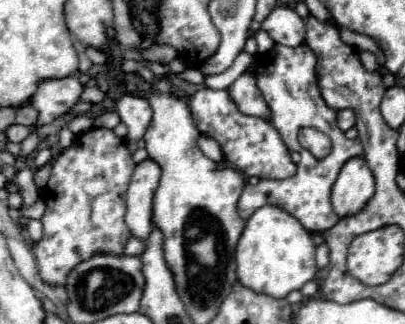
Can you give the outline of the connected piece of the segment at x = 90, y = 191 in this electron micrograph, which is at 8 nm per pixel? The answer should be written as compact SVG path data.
M91 128L89 132L79 134L73 146L67 148L57 158L47 184L51 196L47 198L47 208L41 218L43 238L33 248L39 264L39 274L45 282L63 286L71 266L75 266L75 262L81 262L83 258L89 258L91 254L95 254L95 250L107 250L109 254L123 254L123 242L131 236L123 216L125 216L125 192L131 182L133 170L135 162L125 146L125 140L121 140L113 130L107 128Z

